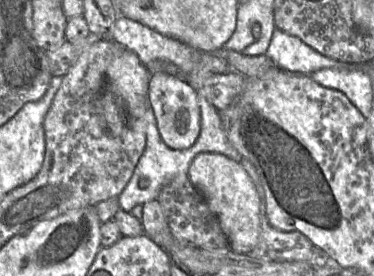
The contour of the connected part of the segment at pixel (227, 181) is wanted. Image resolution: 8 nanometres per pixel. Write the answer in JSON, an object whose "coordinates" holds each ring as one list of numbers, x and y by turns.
{"coordinates":[[206,152,193,159,187,175,216,216,228,239,229,249,237,254,249,255,260,236,260,200,244,168,222,154]]}

